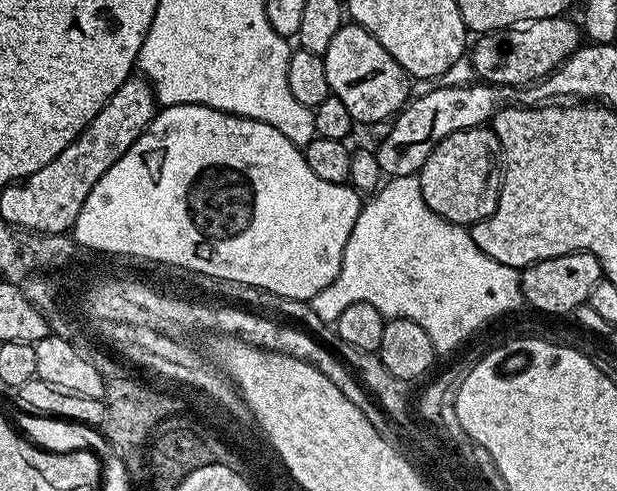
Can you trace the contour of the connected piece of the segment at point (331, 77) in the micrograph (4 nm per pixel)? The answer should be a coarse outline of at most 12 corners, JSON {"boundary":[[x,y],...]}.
{"boundary":[[342,24],[324,58],[358,125],[396,117],[411,78],[365,28]]}

